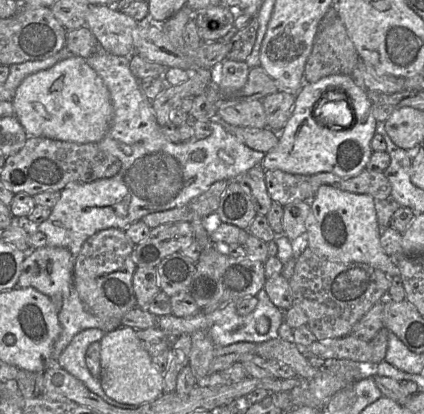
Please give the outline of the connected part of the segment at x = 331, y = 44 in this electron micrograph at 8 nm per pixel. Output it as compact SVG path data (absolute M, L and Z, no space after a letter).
M336 16L315 38L305 64L304 81L313 83L333 74L351 75L360 60L344 23Z

